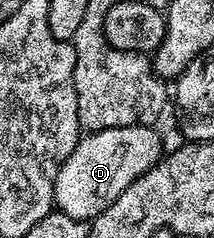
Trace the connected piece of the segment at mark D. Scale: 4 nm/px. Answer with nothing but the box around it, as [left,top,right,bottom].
[54,124,164,222]

